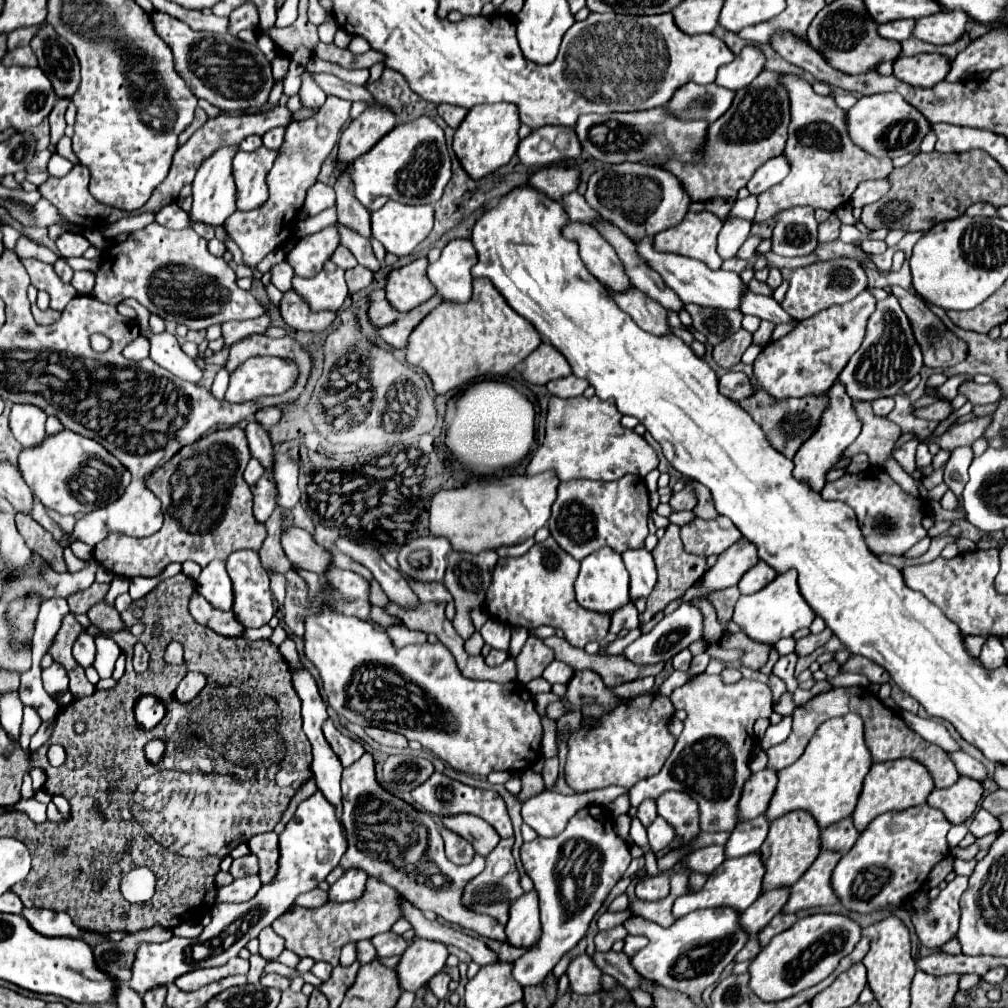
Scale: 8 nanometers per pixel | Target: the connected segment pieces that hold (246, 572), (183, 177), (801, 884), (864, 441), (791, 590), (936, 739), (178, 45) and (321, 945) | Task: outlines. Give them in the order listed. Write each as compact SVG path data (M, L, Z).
M237 550L227 560L227 572L233 580L233 612L237 622L241 622L245 628L259 628L265 626L273 618L273 600L269 590L269 574L261 566L259 554L255 550Z
M277 106L273 110L267 110L267 112L261 112L261 114L253 114L253 116L247 116L243 112L237 112L237 114L221 114L217 118L211 118L207 120L207 124L203 128L199 128L189 140L187 144L183 144L175 156L173 156L173 164L171 164L171 170L169 170L169 176L153 190L151 198L147 200L145 206L139 208L139 212L159 212L163 206L175 202L175 198L179 196L179 190L193 182L195 178L195 172L197 168L201 166L203 160L207 160L217 148L223 148L223 146L233 146L233 144L239 144L245 136L249 134L257 134L257 136L263 136L267 130L275 128L275 126L287 126L291 124L291 112L285 108L285 106Z
M829 850L819 854L817 860L809 866L809 870L791 886L791 896L783 912L797 912L803 908L835 904L839 898L831 888L831 874L839 858L841 854Z
M857 402L855 410L863 422L863 430L857 440L843 452L843 458L865 452L873 466L881 466L885 460L891 458L891 450L897 444L901 430L887 418L875 416L869 402Z
M795 570L777 574L777 578L771 584L767 584L763 590L751 596L739 596L735 604L735 614L733 614L733 622L737 622L749 638L763 644L775 644L777 640L791 636L799 628L809 628L813 618L815 618L815 612L801 598Z
M901 712L901 718L907 722L907 726L911 726L911 730L915 730L927 742L933 742L933 744L941 746L947 752L961 750L961 746L951 738L951 734L947 732L947 728L941 722L927 720L927 718L919 718L919 716L911 714L911 712Z
M153 12L149 16L155 22L155 30L173 50L177 72L197 98L205 98L223 112L245 110L249 106L261 106L267 102L275 80L271 76L269 62L255 44L247 44L231 34L195 32L169 14Z
M369 878L365 884L365 892L359 900L351 902L327 902L319 908L301 908L293 906L289 912L279 916L273 922L273 930L285 938L285 948L295 952L299 958L313 958L315 962L323 960L331 966L339 964L339 952L347 942L369 940L375 934L389 932L391 926L403 918L401 912L401 894L387 886L381 880Z

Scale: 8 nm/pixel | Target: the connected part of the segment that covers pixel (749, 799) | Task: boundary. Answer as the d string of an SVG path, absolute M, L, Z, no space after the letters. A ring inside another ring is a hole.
M763 768L757 774L753 774L743 786L743 796L739 802L739 818L751 820L751 818L757 818L759 814L765 814L773 798L775 786L777 786L775 770Z

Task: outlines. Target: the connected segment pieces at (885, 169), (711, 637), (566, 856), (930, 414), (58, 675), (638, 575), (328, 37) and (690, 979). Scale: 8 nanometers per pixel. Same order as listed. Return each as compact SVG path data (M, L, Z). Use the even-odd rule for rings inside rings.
M783 74L781 82L787 86L791 98L789 140L783 152L783 156L789 160L791 172L783 182L775 184L757 198L757 222L763 222L793 206L810 206L833 212L841 204L849 202L859 182L887 178L887 174L893 170L891 158L877 158L853 144L847 132L847 114L831 96L815 94L811 84L793 74Z
M705 596L694 598L691 604L700 609L704 616L703 622L703 640L706 644L711 642L719 642L723 632L718 622L716 610L712 603Z
M589 806L579 810L559 836L539 836L521 846L523 868L535 884L541 904L541 936L513 962L513 976L521 986L541 984L555 964L579 944L589 930L589 922L631 864L629 846L617 838L611 822L613 816L607 808Z
M937 400L937 402L933 402L933 404L927 406L927 408L919 408L919 410L915 410L915 414L917 414L919 418L935 420L935 422L941 422L941 420L949 418L951 412L953 412L953 408L951 408L951 404L945 402L945 400Z
M53 662L47 670L43 670L43 686L51 698L67 692L67 672L63 670L63 666Z
M645 548L627 550L627 554L623 554L623 560L631 576L631 590L629 590L631 602L639 598L647 598L657 584L657 570L651 552L647 552Z
M329 20L329 22L325 22L323 26L319 26L319 38L321 38L325 44L331 44L331 42L333 42L335 32L337 32L335 20Z
M729 906L723 908L705 908L705 910L695 910L679 920L675 920L669 928L661 928L659 924L655 924L649 920L645 920L641 916L632 915L624 923L628 934L644 935L649 939L649 944L635 954L635 958L631 960L631 966L647 980L651 982L659 982L661 986L691 994L691 998L697 998L699 994L703 994L703 990L711 984L717 982L717 978L721 976L723 968L727 964L733 962L735 954L747 944L747 940L751 938L741 926L739 926L739 912L731 910Z

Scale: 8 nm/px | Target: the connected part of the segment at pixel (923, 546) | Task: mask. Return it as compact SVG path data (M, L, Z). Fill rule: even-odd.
M923 538L923 540L917 542L911 550L907 550L903 556L905 556L905 558L919 558L919 556L923 556L923 554L927 552L927 548L929 548L929 542L931 542L931 538Z

